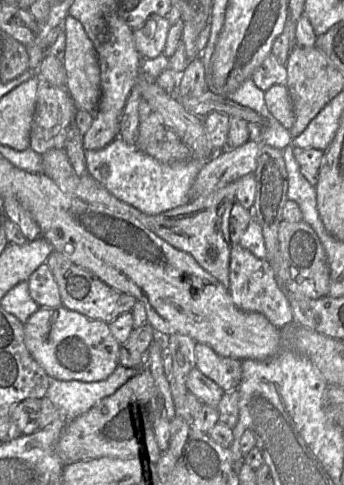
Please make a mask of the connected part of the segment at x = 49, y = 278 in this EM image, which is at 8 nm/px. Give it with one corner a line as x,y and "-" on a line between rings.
47,262
42,263
27,281
29,293
40,307
57,307
62,304
57,282

